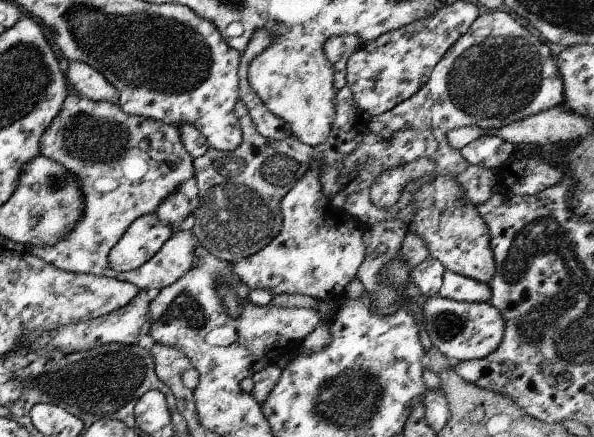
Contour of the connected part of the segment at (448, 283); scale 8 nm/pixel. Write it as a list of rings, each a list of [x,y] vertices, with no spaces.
[[[445,271],[436,292],[440,297],[466,303],[482,303],[489,300],[492,284],[484,283],[451,271]]]

